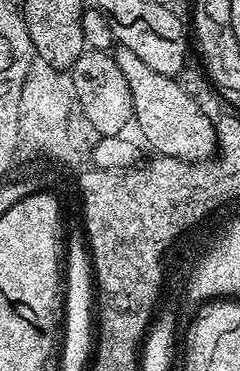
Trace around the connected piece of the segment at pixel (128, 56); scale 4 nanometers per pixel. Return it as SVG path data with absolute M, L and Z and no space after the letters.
M118 48L115 56L119 71L123 71L127 78L127 87L131 87L135 125L141 128L146 143L154 149L152 152L180 161L204 159L205 154L214 146L214 134L217 131L214 118L199 111L199 103L195 103L195 99L191 99L191 95L183 91L177 77L159 75L159 71L147 67L147 63L143 63L143 59L135 55L135 51Z

